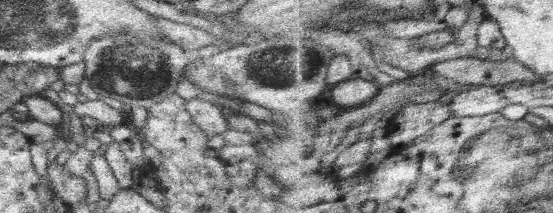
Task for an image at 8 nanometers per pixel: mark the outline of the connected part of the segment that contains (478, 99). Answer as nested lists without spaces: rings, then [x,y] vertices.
[[[481,87],[455,96],[450,108],[453,116],[468,117],[500,113],[508,105],[500,87]]]

